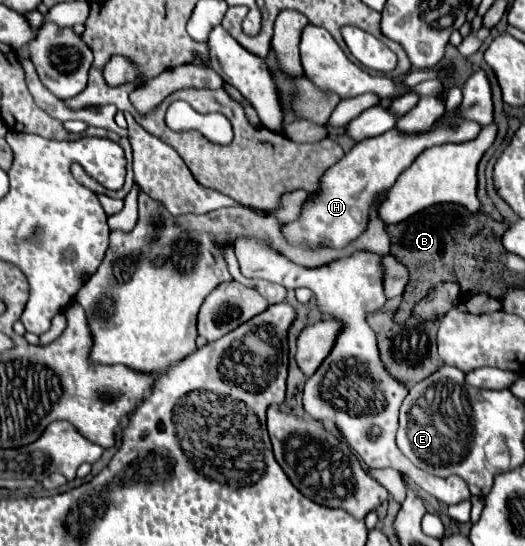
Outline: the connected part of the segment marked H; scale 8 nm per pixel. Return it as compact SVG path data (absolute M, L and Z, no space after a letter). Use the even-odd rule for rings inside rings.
M451 88L447 96L447 114L445 122L441 120L433 124L431 132L419 132L419 136L411 136L407 132L399 132L397 128L379 134L375 138L367 138L359 142L351 152L347 152L335 166L331 166L321 178L321 190L309 198L303 206L301 216L283 228L287 240L291 244L323 244L333 248L343 248L351 240L355 240L369 222L369 208L377 192L383 192L395 184L399 174L411 166L411 162L431 146L447 144L447 142L469 142L473 140L481 126L463 120L457 116L457 108L461 104L461 88Z

